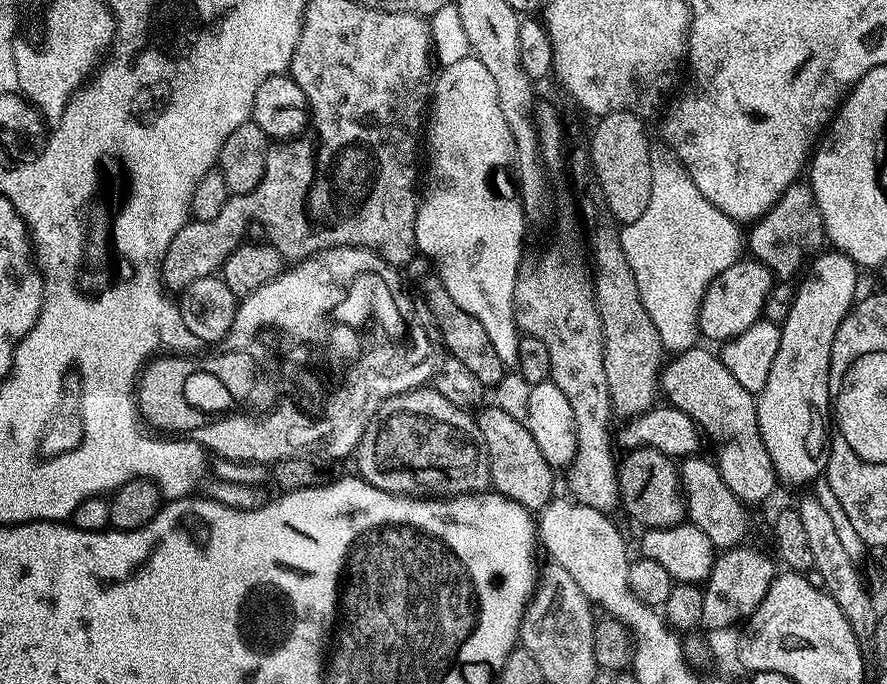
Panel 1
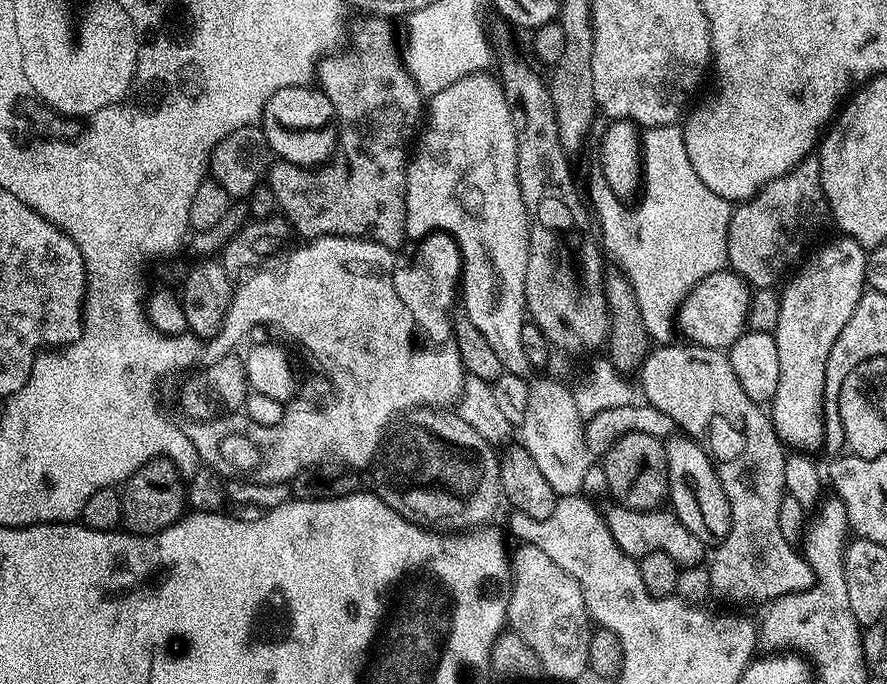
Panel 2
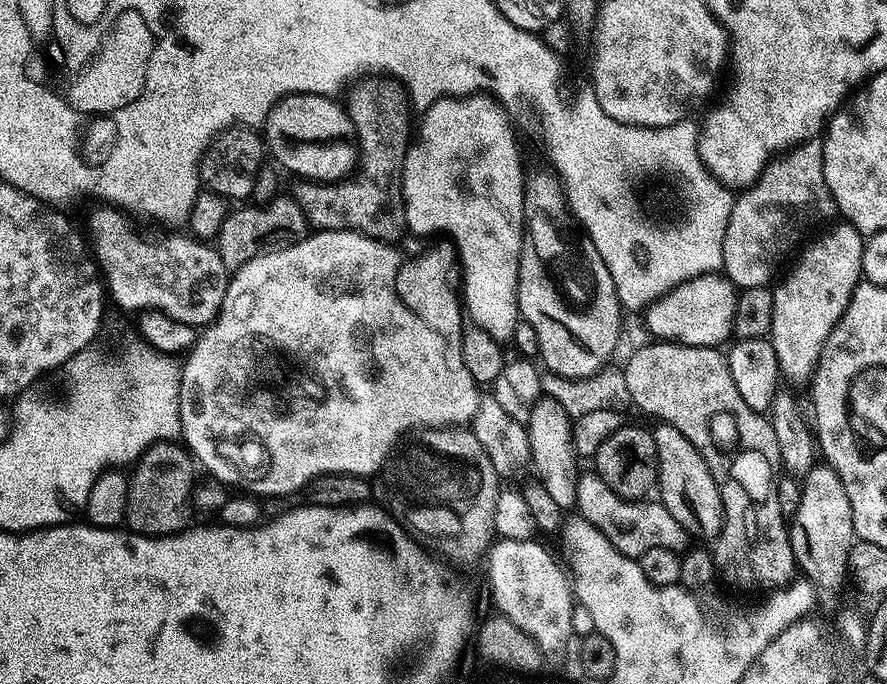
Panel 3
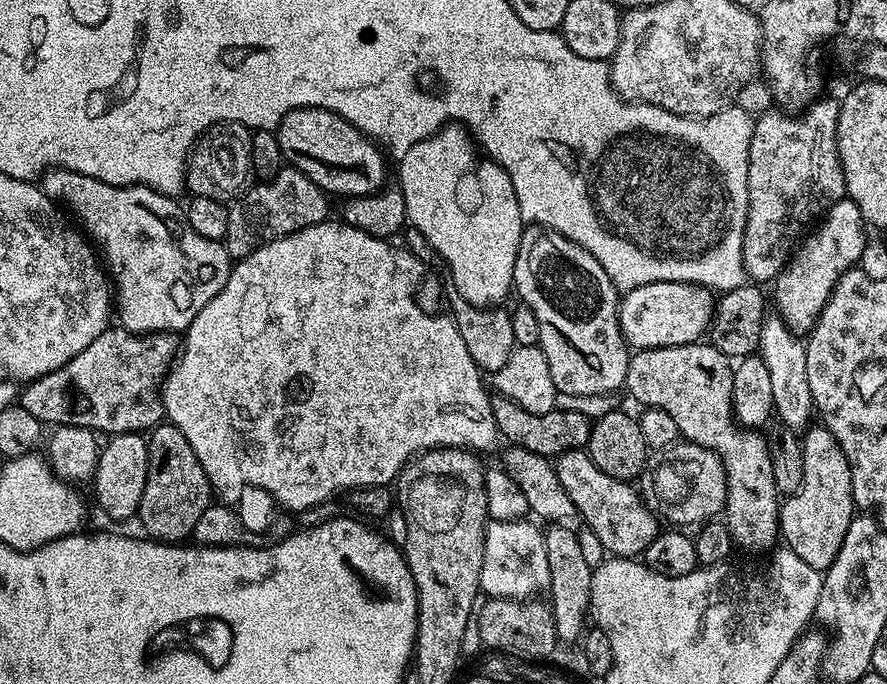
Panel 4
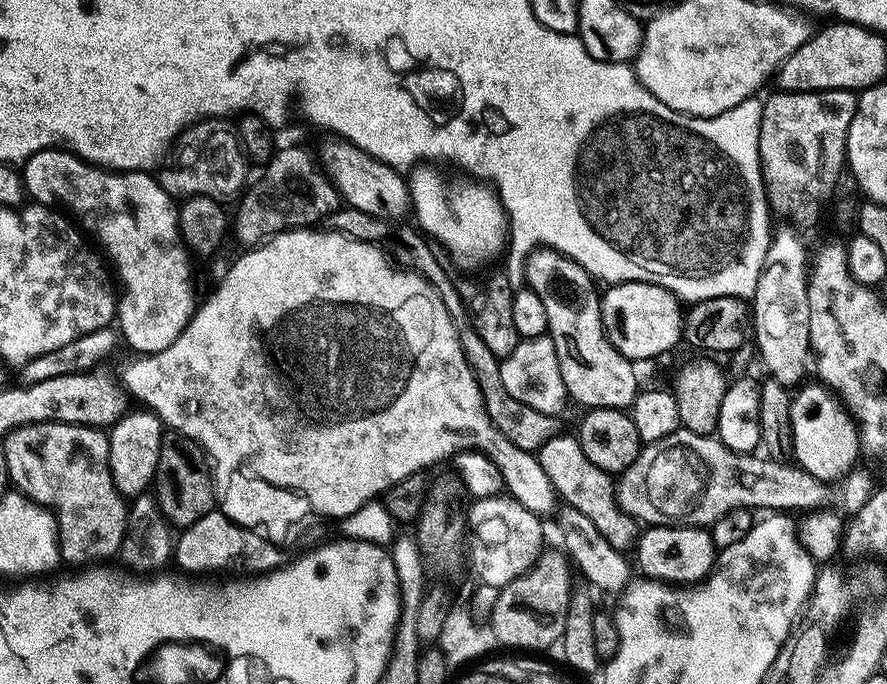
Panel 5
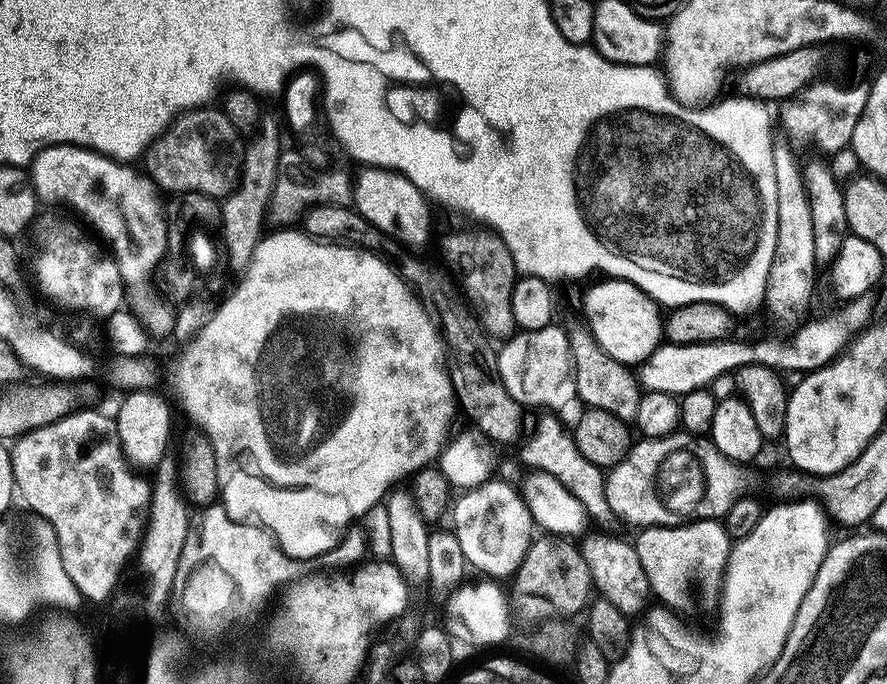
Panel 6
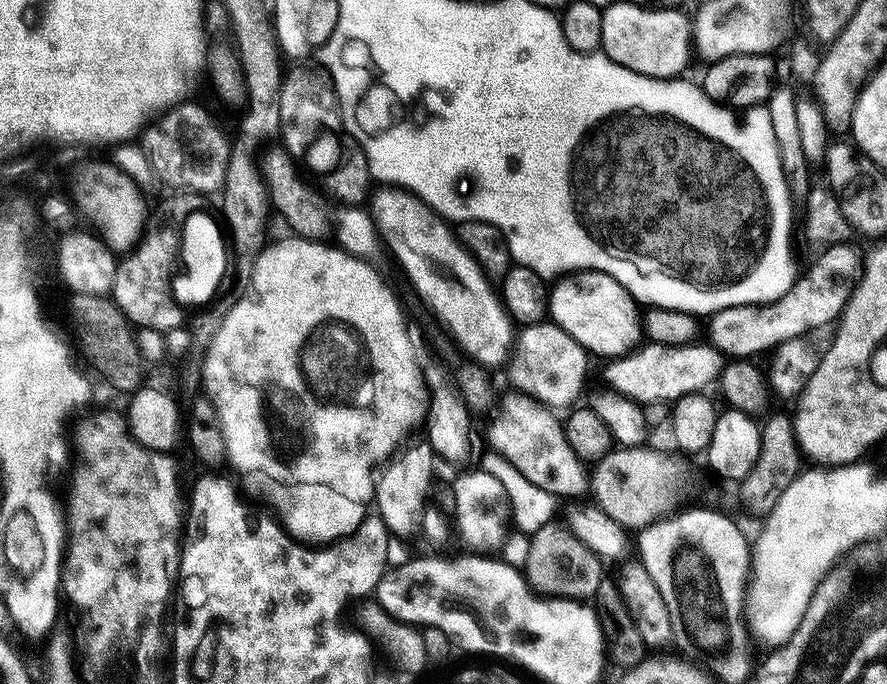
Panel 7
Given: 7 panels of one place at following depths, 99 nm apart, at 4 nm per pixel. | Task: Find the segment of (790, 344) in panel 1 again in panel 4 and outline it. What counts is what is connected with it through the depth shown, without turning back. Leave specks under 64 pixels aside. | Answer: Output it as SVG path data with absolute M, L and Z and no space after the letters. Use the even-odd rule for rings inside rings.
M845 196L828 208L817 226L801 241L795 249L785 268L780 272L774 281L776 294L775 311L786 322L786 326L797 334L807 334L816 325L816 320L822 314L824 304L827 302L838 278L844 272L855 267L861 258L862 250L865 249L865 242L868 239L868 226L862 218L862 212L858 209L852 199Z

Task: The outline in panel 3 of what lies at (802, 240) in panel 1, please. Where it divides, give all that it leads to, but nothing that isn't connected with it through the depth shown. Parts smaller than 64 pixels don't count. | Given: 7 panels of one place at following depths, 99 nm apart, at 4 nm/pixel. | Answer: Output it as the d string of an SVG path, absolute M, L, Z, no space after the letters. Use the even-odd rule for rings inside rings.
M819 139L806 140L803 144L797 144L780 152L769 160L768 165L760 172L760 177L752 185L745 187L732 201L732 214L726 228L726 238L722 244L723 275L727 276L730 283L740 290L771 285L772 275L779 270L780 263L796 247L795 252L801 247L800 239L815 224L820 224L823 220L836 215L836 202L824 173L823 143Z

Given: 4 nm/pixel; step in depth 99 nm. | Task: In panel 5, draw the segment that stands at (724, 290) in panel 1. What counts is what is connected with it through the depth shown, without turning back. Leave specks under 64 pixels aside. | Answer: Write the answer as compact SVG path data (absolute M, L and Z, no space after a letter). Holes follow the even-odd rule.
M626 282L605 287L600 309L604 332L622 355L633 362L652 360L681 343L685 313L681 301L670 290L646 282Z

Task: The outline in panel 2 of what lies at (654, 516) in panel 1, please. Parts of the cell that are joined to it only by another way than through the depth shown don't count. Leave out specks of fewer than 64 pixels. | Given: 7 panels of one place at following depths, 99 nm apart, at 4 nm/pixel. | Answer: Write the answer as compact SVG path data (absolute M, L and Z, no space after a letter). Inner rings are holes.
M626 434L610 446L610 450L602 457L604 464L604 480L608 483L608 492L615 503L623 508L650 512L661 507L660 503L668 500L668 471L666 470L666 454L664 453L664 441L658 438L650 438L650 434Z

